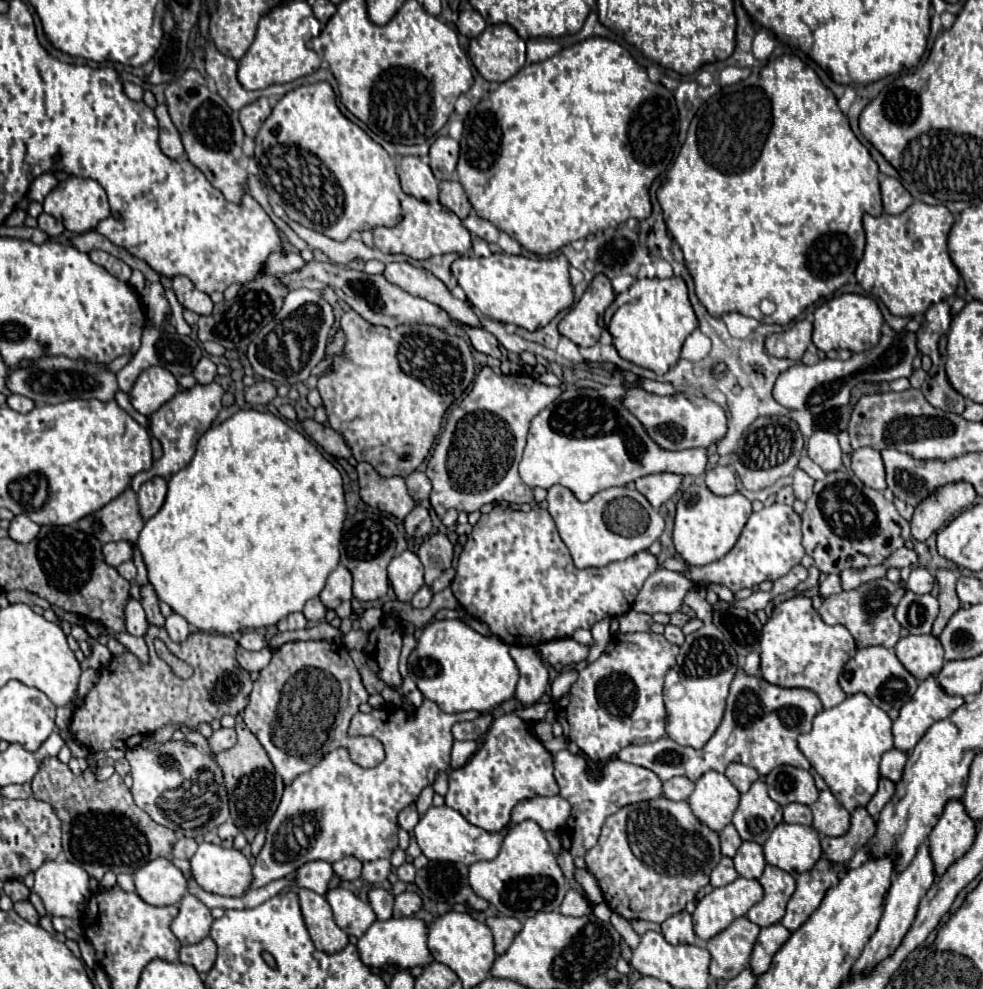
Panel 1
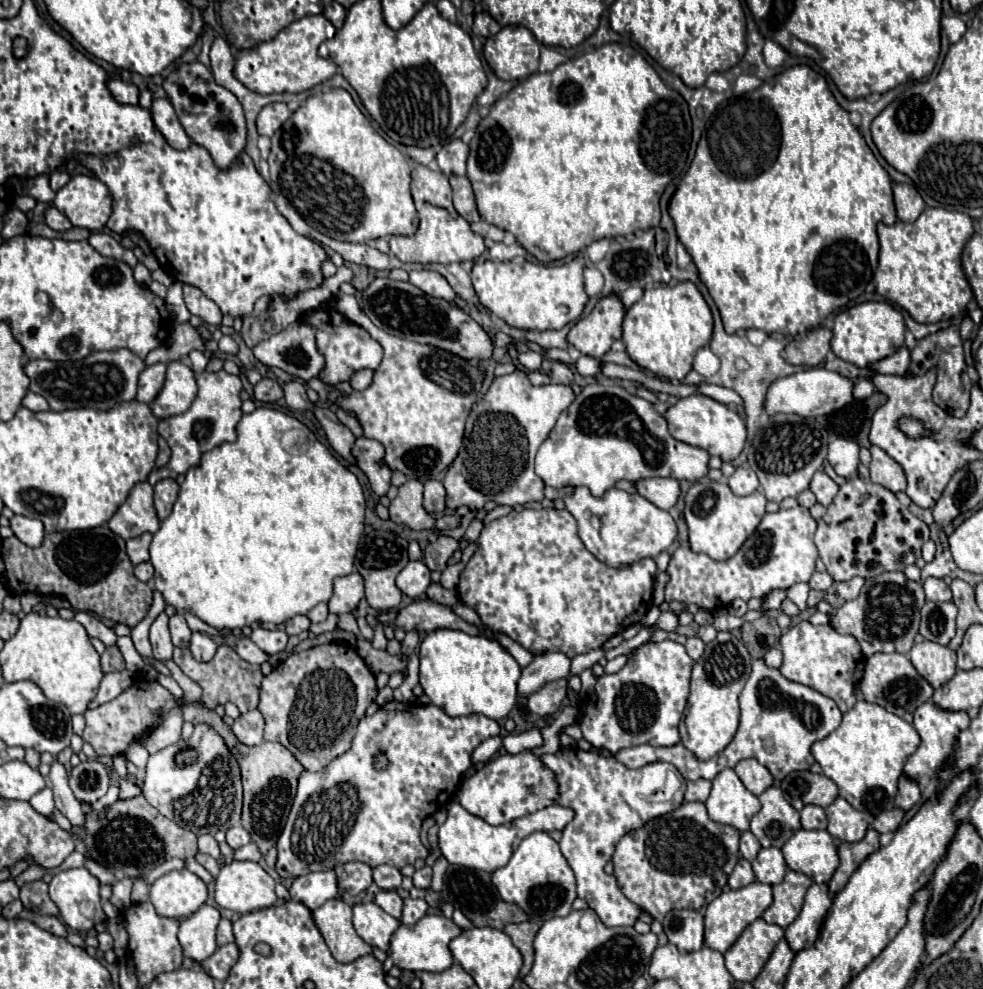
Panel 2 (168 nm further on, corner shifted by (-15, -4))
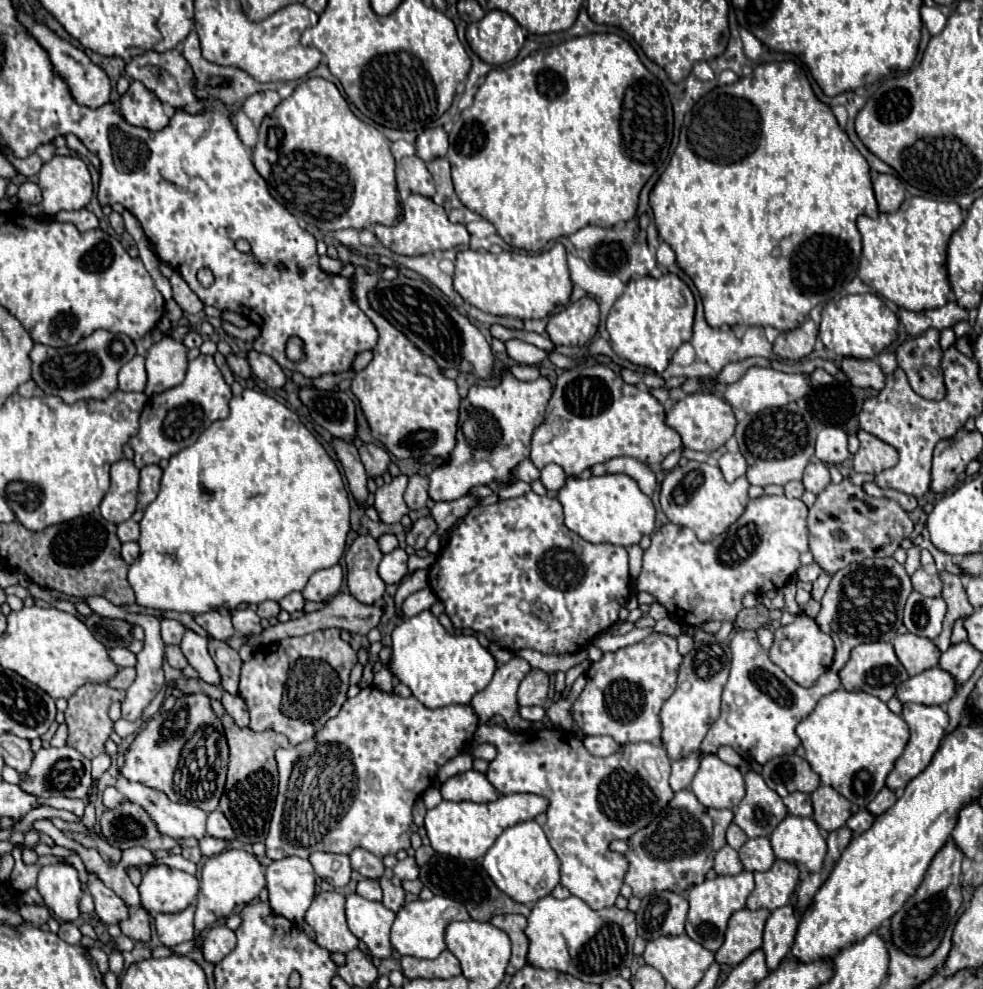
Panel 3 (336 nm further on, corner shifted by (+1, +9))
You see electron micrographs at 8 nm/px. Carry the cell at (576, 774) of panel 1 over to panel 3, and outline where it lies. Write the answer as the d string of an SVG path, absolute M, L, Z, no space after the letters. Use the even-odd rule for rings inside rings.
M498 725L478 727L474 735L476 743L490 743L496 747L498 755L490 761L486 777L492 787L500 795L510 793L536 793L548 799L548 823L544 825L544 833L550 841L550 847L562 861L560 865L560 883L570 889L572 895L584 899L584 903L592 909L604 909L614 905L620 895L620 887L624 883L624 875L628 871L628 861L622 853L614 853L610 843L614 839L630 839L636 831L644 829L674 797L674 791L668 785L670 775L670 759L664 747L654 743L628 743L620 745L616 753L610 757L594 757L590 755L582 741L572 733L560 729L542 729L532 733L518 733ZM646 763L654 763L654 771L646 767Z

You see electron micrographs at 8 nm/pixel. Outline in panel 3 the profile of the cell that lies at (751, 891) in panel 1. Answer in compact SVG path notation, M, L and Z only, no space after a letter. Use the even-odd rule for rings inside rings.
M742 871L738 875L718 875L716 879L706 879L700 885L692 885L688 893L690 911L686 917L686 935L706 947L708 951L716 953L724 943L724 933L728 919L734 911L746 907L746 899L754 889L754 879L750 871Z

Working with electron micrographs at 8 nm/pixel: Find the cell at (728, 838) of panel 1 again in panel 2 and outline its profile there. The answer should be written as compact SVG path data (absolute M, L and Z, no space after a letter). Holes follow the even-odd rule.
M742 832L742 836L740 836L740 854L748 862L752 862L756 858L758 850L760 850L760 842L752 836L752 832Z

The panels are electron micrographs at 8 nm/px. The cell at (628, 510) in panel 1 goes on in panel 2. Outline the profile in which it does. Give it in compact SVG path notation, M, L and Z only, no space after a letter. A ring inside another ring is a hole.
M574 488L574 492L564 494L562 500L578 522L578 536L586 550L612 568L626 568L644 558L656 558L662 550L668 550L678 536L674 518L640 494L612 488L608 496L594 498L588 488Z

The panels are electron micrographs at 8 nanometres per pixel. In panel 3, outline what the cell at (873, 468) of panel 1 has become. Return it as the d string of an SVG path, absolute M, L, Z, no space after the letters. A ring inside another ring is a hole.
M858 431L858 439L860 439L860 449L852 457L856 473L876 475L898 463L898 451L892 445L880 441L878 437L866 431Z

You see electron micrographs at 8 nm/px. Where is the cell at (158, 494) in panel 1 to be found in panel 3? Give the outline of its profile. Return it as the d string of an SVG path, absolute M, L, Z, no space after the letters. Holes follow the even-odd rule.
M148 465L140 469L140 491L138 491L138 505L146 507L158 495L162 479L162 469L158 465Z

